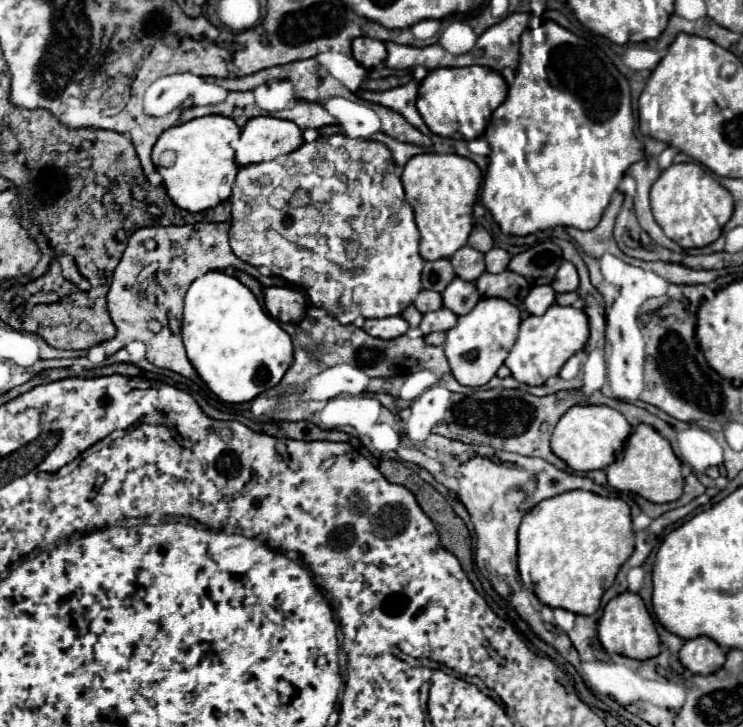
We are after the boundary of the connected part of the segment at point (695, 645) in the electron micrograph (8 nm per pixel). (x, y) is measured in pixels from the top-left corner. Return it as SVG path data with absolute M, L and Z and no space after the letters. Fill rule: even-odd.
M696 637L684 641L680 649L680 663L696 673L696 675L710 675L718 671L726 661L726 653L720 645L708 637Z

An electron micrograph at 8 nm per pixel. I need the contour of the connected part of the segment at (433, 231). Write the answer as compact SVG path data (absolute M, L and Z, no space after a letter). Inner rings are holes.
M422 153L412 157L402 173L406 201L414 209L414 219L420 229L420 255L426 261L452 257L466 245L472 231L472 207L478 199L483 174L478 165L460 155Z

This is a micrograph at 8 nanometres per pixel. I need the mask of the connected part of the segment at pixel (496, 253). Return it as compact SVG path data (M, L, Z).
M494 247L486 253L486 271L488 273L500 273L508 267L508 263L510 263L510 255L500 247Z

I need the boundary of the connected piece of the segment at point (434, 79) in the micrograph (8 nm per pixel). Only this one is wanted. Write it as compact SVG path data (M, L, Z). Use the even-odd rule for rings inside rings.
M440 67L430 71L418 87L416 107L432 133L450 139L476 139L484 133L494 109L506 99L508 85L498 71L490 67Z

